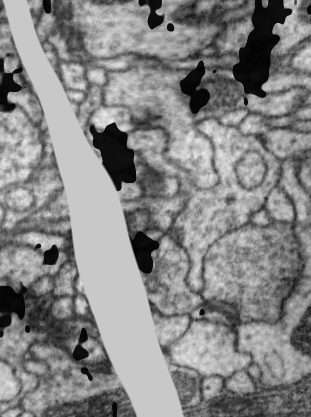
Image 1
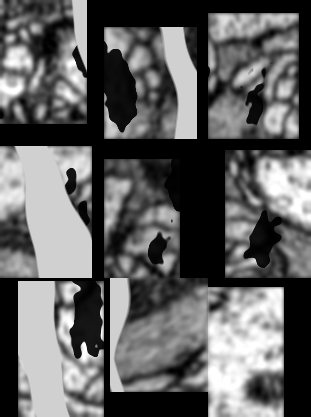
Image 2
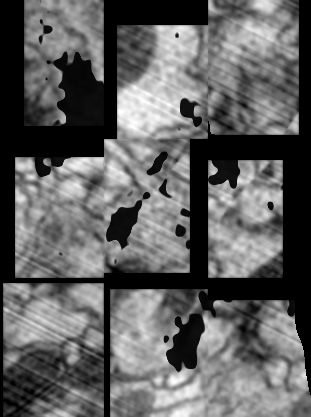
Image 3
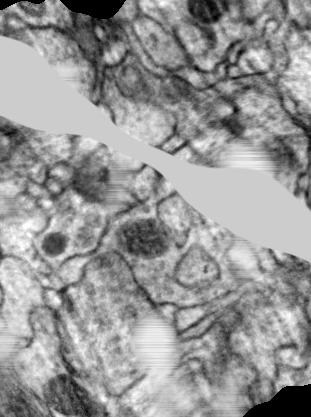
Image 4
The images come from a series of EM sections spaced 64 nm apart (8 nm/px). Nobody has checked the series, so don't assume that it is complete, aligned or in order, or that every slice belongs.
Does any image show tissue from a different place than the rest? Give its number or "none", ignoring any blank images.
2

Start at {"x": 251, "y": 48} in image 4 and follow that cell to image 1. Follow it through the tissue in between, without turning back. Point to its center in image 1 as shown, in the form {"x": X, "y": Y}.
{"x": 72, "y": 74}

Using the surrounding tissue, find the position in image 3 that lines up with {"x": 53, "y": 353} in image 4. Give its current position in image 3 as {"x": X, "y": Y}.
{"x": 99, "y": 288}

